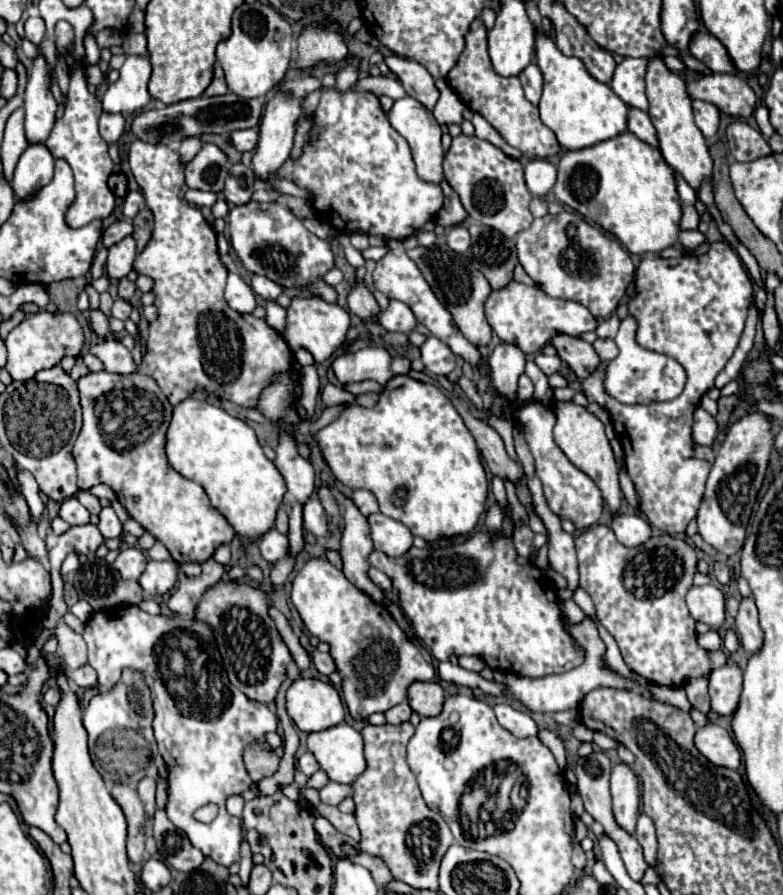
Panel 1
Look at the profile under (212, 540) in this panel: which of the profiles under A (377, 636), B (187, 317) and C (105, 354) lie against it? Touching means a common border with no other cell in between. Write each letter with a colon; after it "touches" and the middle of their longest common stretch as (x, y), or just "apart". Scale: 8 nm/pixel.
A: apart
B: touches (157, 386)
C: touches (119, 373)

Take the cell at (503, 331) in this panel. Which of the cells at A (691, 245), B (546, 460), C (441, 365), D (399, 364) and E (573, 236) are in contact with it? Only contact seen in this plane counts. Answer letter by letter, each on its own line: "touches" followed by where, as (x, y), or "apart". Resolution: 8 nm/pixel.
A: apart
B: apart
C: apart
D: apart
E: touches (567, 300)

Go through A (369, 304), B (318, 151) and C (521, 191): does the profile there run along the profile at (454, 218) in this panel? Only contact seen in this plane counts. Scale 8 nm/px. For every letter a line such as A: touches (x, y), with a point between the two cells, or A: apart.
A: apart
B: touches (442, 202)
C: touches (459, 197)

